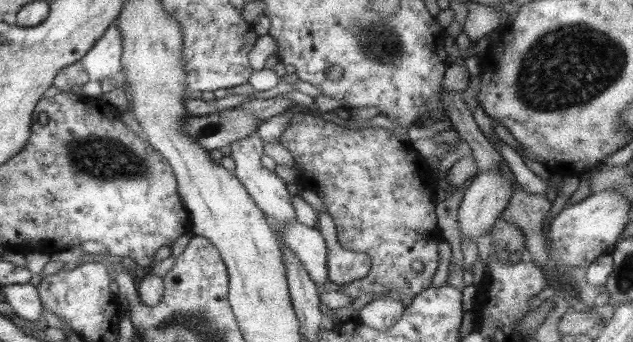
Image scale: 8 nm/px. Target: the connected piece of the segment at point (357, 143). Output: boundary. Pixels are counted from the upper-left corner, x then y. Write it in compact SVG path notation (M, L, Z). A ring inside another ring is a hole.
M305 110L294 118L282 133L279 142L302 166L296 183L303 189L317 192L322 202L328 206L328 214L333 217L340 244L346 249L366 253L371 259L368 275L348 284L341 284L338 292L352 299L370 293L375 298L400 300L404 307L408 307L414 297L431 286L432 276L441 259L438 244L442 234L438 227L434 200L437 186L434 184L434 172L429 161L384 127L350 130L324 121L321 115L307 111L305 113ZM413 261L420 261L424 270L414 272Z

